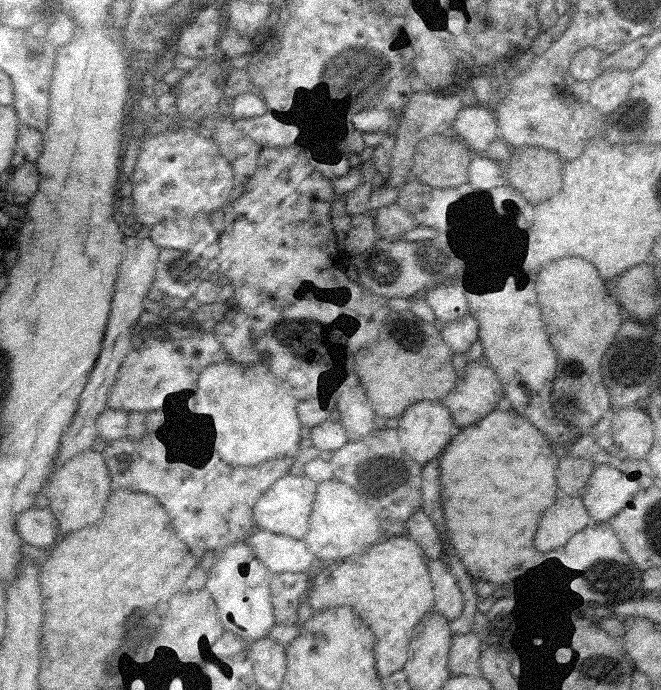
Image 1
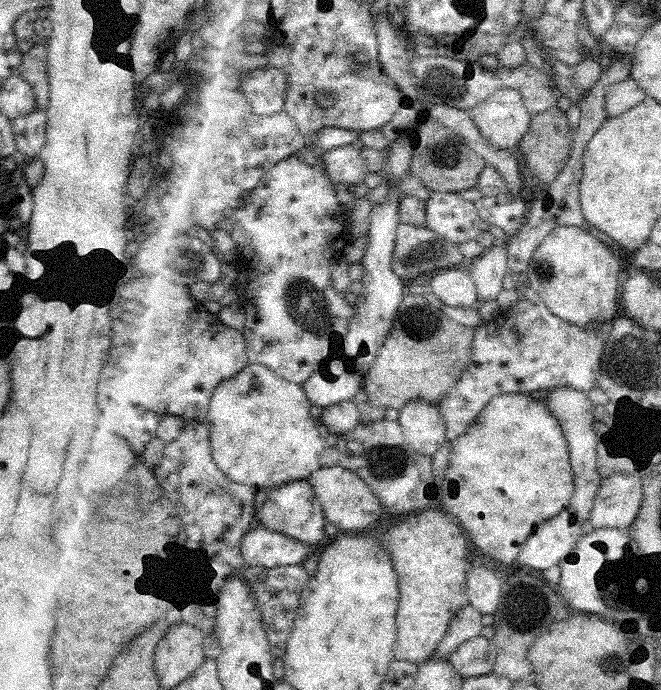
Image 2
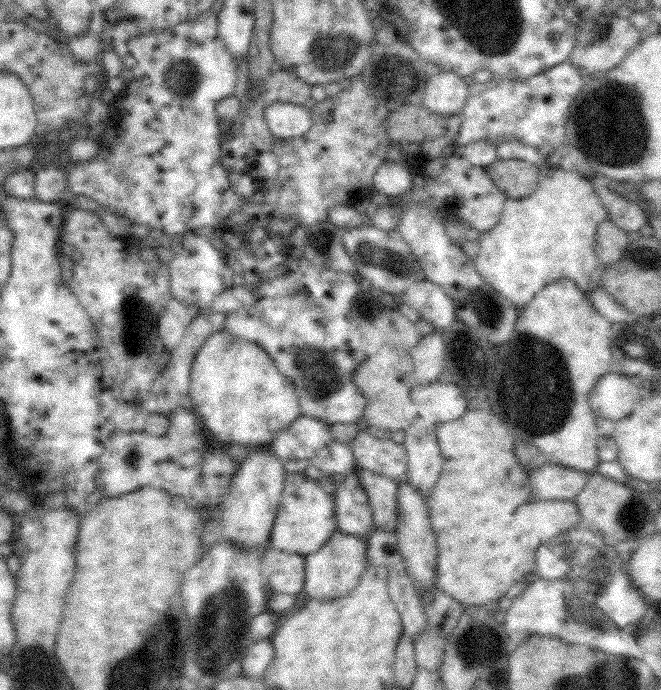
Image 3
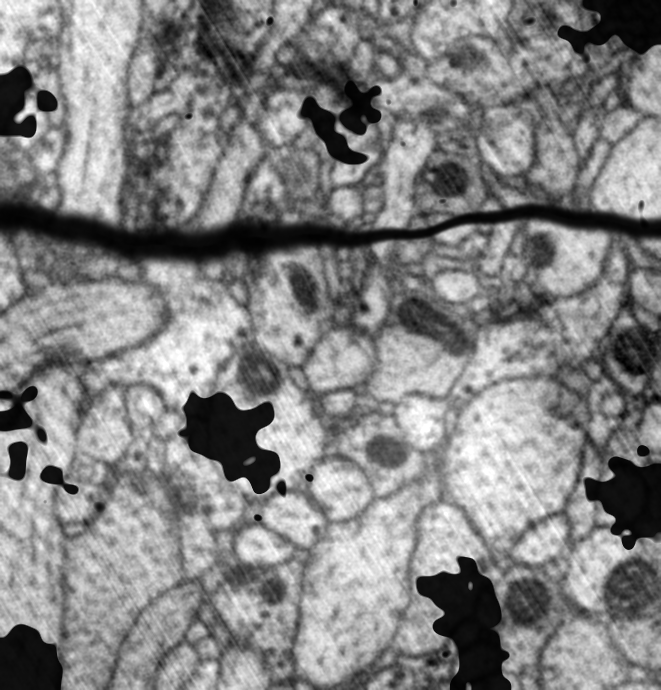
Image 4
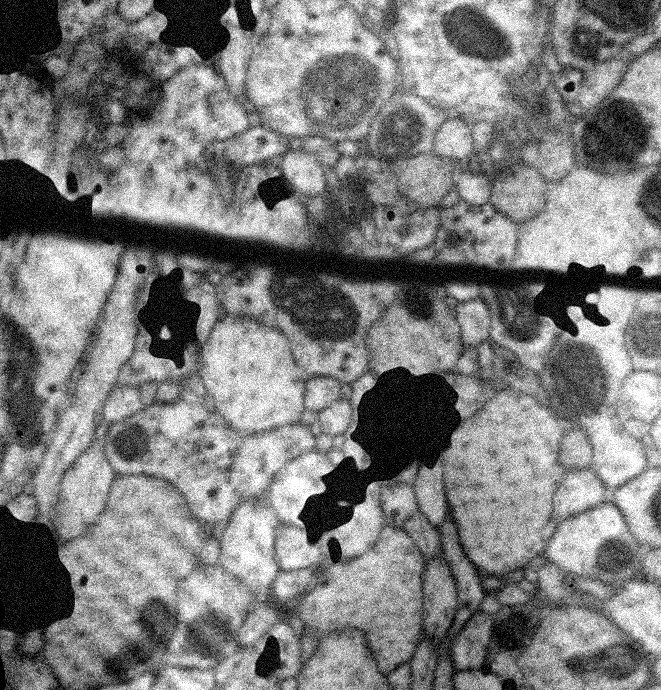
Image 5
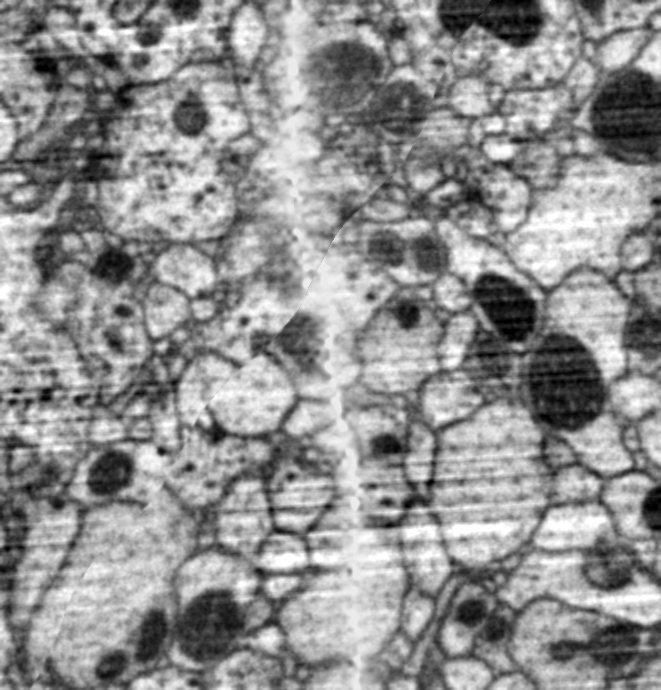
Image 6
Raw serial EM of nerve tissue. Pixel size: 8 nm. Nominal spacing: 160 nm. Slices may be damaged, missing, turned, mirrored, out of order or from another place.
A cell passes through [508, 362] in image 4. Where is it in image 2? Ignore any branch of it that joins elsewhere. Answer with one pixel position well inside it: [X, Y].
[525, 348]

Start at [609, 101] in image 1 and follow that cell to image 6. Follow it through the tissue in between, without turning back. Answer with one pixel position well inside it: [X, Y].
[618, 51]

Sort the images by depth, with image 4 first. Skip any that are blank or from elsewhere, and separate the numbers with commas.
4, 2, 1, 5, 6, 3

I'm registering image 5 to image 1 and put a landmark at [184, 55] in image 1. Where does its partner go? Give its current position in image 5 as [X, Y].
[171, 73]

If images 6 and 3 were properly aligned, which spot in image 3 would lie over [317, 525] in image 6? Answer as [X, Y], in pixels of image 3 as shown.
[322, 544]

